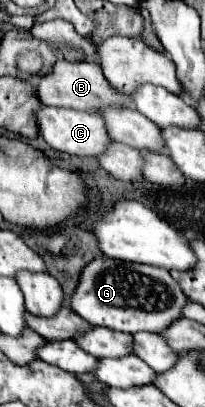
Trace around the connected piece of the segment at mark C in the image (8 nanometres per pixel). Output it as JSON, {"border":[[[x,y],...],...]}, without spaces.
{"border":[[[43,107],[37,111],[39,121],[39,133],[41,137],[53,147],[55,151],[75,155],[75,157],[99,157],[103,151],[107,151],[111,137],[105,129],[103,117],[97,113],[83,113],[75,109],[59,109],[59,107]]]}

